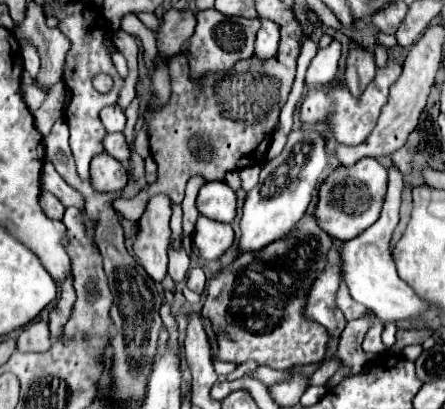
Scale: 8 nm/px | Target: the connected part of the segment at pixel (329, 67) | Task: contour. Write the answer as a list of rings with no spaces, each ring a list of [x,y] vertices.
[[[332,41],[328,47],[318,49],[316,57],[312,59],[312,63],[306,71],[306,87],[316,87],[316,85],[332,81],[336,75],[340,53],[342,53],[340,41]]]

